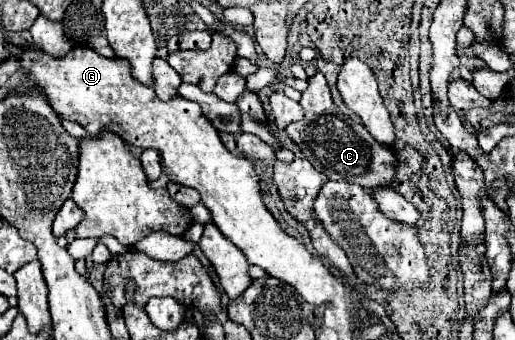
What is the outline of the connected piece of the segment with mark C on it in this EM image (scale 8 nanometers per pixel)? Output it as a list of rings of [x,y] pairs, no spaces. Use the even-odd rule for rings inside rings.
[[[317,73],[315,77],[309,79],[309,87],[303,91],[299,103],[305,111],[305,117],[297,123],[291,123],[285,131],[289,139],[299,145],[305,159],[317,171],[325,173],[333,181],[355,183],[367,189],[383,187],[393,181],[395,167],[397,167],[395,153],[389,147],[377,143],[361,123],[355,123],[351,117],[339,113],[339,107],[331,99],[323,73]]]

